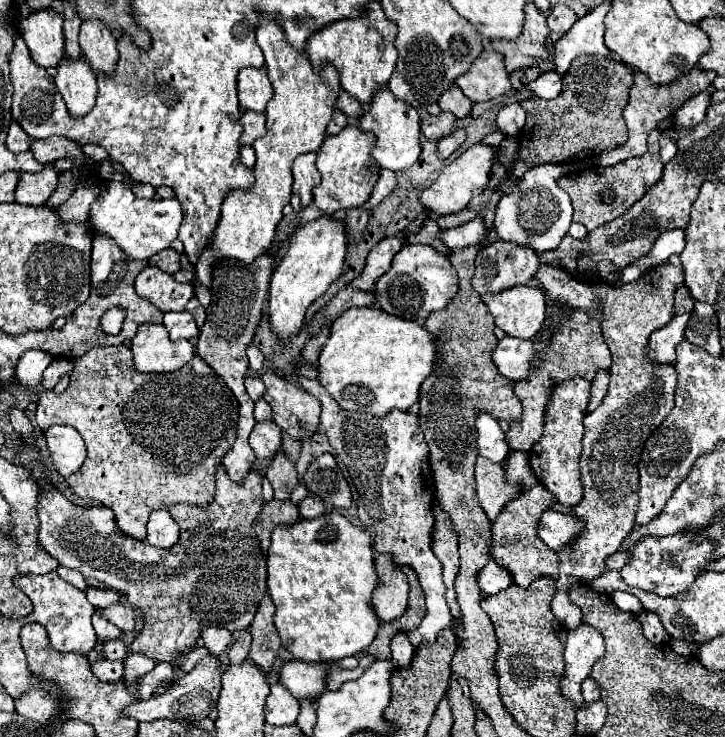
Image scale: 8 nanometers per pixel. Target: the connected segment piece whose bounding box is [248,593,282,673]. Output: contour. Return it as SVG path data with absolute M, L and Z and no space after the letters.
M268 593L264 595L258 607L258 613L250 625L250 633L252 633L252 644L248 658L264 673L270 673L282 643L274 627L274 603L270 601Z

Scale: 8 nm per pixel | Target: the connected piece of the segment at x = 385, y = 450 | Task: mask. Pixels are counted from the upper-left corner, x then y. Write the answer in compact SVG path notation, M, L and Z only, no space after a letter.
M298 363L296 367L296 379L300 383L300 387L304 391L308 391L310 395L314 395L320 405L322 405L322 413L320 413L320 425L328 435L330 445L336 449L338 457L342 459L342 463L348 467L348 473L358 489L358 519L364 523L364 527L372 533L372 541L374 541L374 549L378 553L390 553L392 561L398 565L410 565L420 581L420 587L424 591L426 597L426 617L422 619L420 627L410 635L410 641L414 647L418 647L420 643L432 643L438 635L440 629L448 627L452 623L450 617L450 609L446 605L444 599L444 583L442 583L442 567L440 561L436 559L436 555L432 553L432 527L434 527L434 517L432 517L432 501L434 501L434 479L432 479L432 469L428 463L428 445L424 441L424 433L420 429L418 417L406 411L398 411L392 409L388 411L384 417L376 417L376 415L368 415L368 413L346 413L340 411L340 407L334 403L332 395L328 395L328 391L324 391L320 387L320 383L316 383L316 369L312 365L304 365Z

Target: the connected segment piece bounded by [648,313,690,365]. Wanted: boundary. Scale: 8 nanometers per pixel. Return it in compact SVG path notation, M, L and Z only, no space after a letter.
M690 313L676 315L666 327L662 327L650 335L648 359L652 363L656 363L656 365L662 365L662 363L674 365L676 363L674 349L676 349L676 343L680 343L684 339L684 329L686 329L688 317L690 317Z

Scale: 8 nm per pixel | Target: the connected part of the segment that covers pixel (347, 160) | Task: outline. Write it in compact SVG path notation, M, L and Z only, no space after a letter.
M350 123L340 133L326 137L322 147L318 149L316 169L322 175L322 183L312 191L314 205L328 215L334 215L340 209L350 209L364 205L370 199L372 187L380 175L380 167L372 159L372 143L374 135L370 131L362 131L358 125Z

